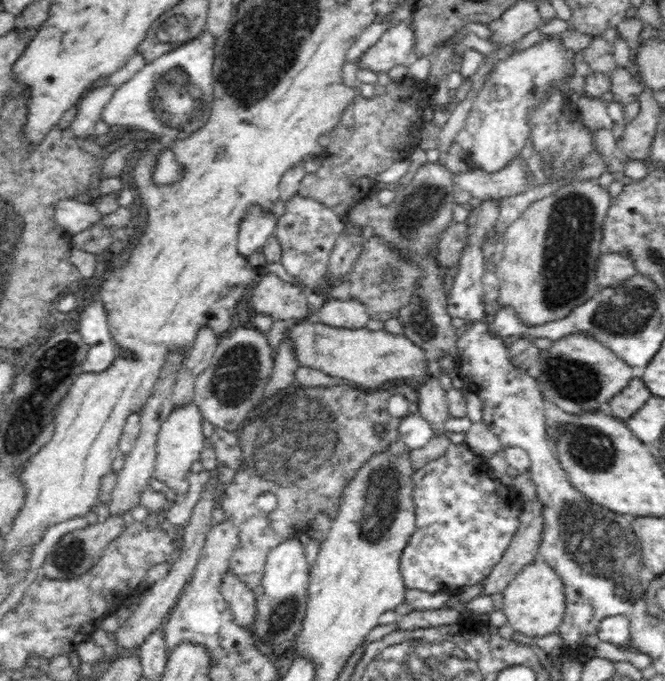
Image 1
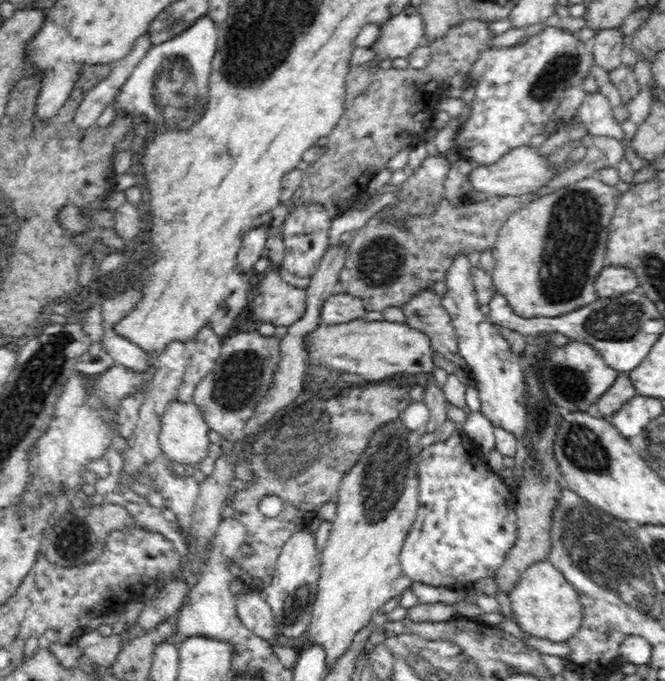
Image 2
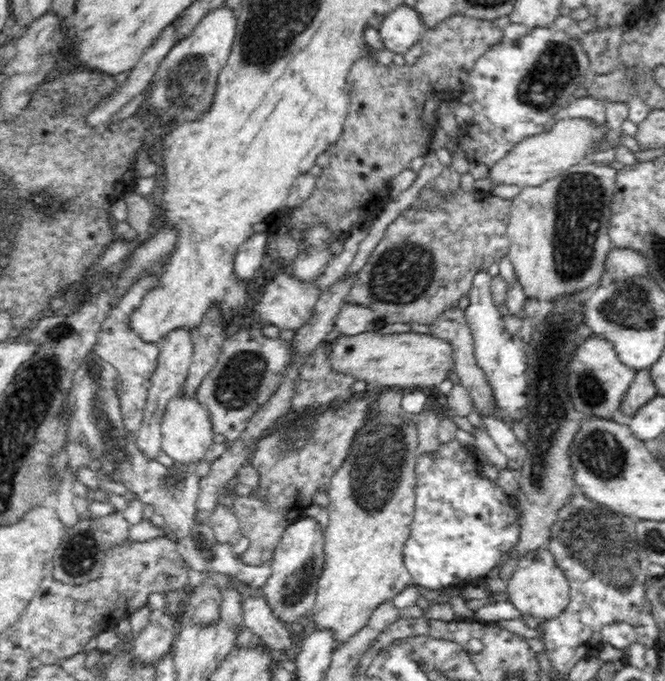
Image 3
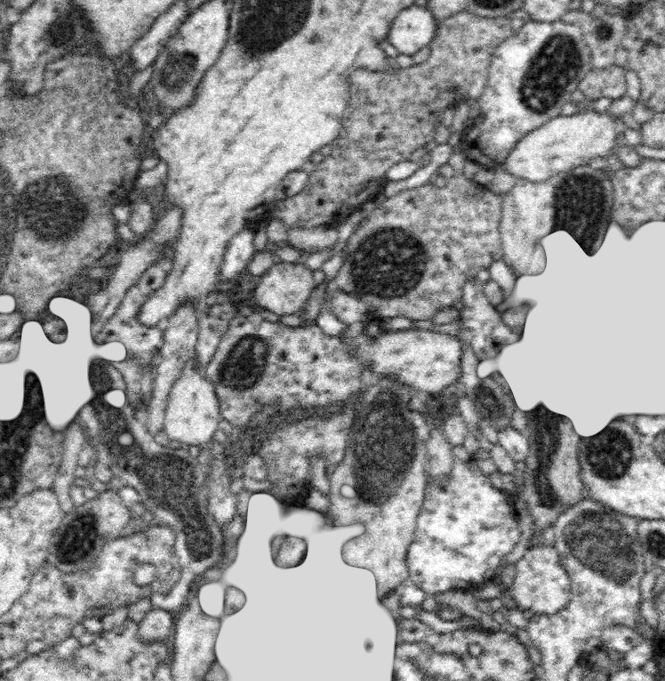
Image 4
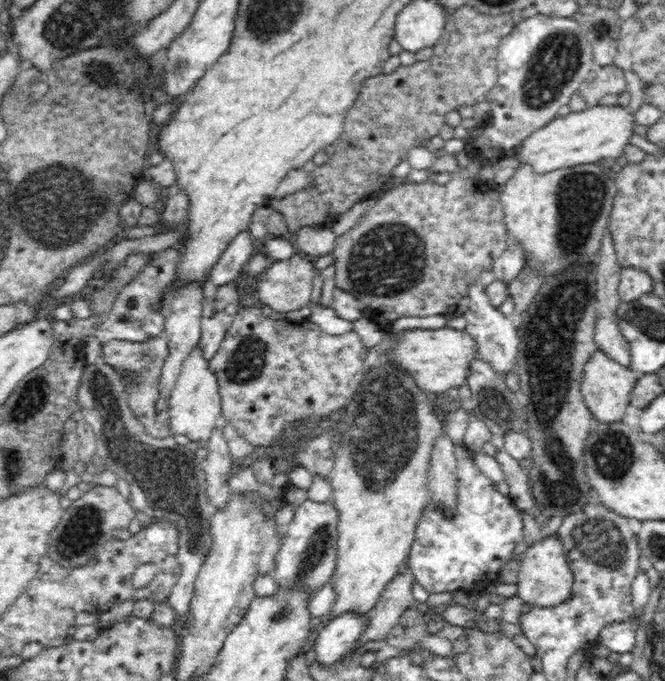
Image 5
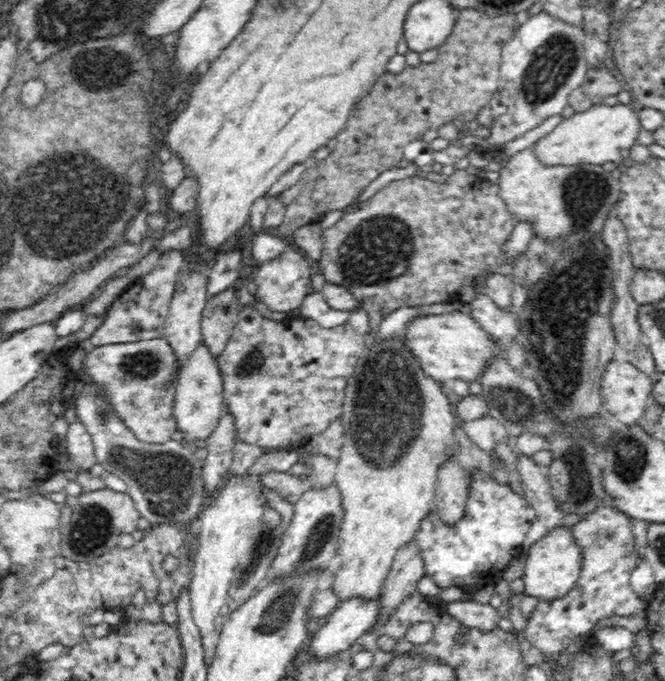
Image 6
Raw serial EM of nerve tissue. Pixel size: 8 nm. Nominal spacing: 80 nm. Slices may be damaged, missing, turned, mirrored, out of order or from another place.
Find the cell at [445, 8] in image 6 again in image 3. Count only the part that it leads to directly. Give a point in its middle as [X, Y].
[404, 28]

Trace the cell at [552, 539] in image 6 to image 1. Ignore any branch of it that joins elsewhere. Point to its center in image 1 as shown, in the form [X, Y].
[535, 602]

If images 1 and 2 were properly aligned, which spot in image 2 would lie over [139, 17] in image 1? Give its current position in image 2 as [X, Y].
[139, 11]

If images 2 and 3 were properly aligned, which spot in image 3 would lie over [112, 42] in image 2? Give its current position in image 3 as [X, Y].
[121, 57]

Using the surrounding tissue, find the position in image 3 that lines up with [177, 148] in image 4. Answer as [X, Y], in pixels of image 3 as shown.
[186, 149]

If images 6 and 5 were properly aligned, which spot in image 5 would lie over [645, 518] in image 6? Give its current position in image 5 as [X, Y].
[638, 518]

